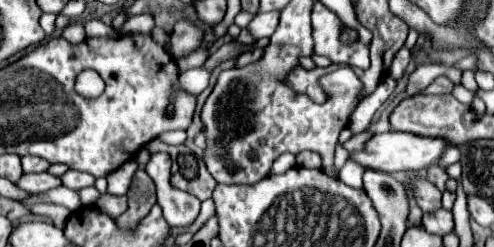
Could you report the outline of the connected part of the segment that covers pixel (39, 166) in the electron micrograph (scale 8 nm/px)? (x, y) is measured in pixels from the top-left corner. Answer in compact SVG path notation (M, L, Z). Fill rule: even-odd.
M24 156L22 158L24 174L28 174L28 172L44 172L44 170L48 170L48 166L50 164L44 158L38 158L38 156Z

